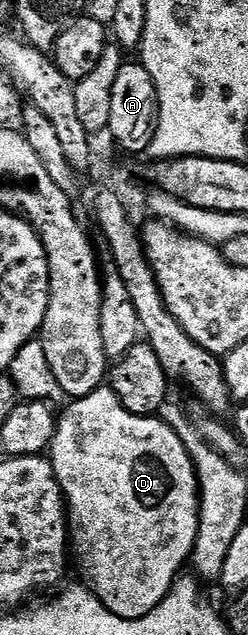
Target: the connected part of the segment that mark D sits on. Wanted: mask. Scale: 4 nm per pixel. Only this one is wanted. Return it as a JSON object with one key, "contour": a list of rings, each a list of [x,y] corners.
{"contour":[[[101,385],[81,399],[72,399],[64,415],[59,416],[56,425],[56,436],[52,439],[50,458],[52,468],[60,482],[64,494],[64,501],[68,505],[68,526],[70,528],[70,547],[74,552],[74,563],[80,566],[80,575],[89,591],[92,591],[102,601],[110,613],[123,619],[140,619],[149,615],[160,602],[166,598],[177,576],[185,570],[186,564],[191,560],[192,551],[199,533],[200,519],[200,485],[197,479],[195,465],[184,447],[183,441],[174,433],[170,425],[166,425],[159,417],[135,415],[130,413],[118,401],[112,392],[111,386]]]}

